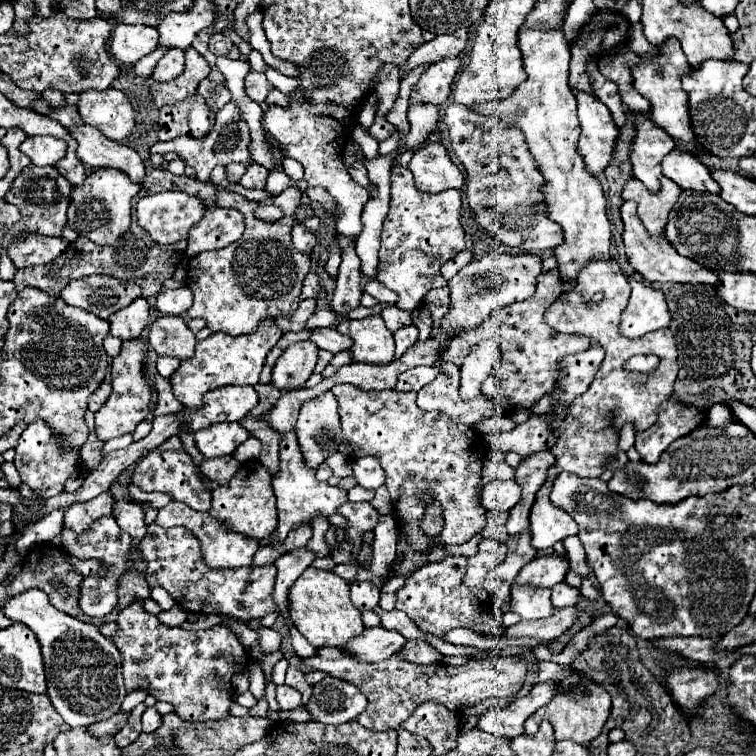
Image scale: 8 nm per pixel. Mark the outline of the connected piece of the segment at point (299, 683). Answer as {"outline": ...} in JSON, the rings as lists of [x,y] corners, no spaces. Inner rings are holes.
{"outline":[[[290,666],[288,672],[286,672],[286,684],[290,684],[292,688],[296,688],[302,694],[302,704],[306,706],[306,702],[310,700],[310,694],[312,694],[312,686],[306,682],[304,672],[300,672],[298,668]]]}

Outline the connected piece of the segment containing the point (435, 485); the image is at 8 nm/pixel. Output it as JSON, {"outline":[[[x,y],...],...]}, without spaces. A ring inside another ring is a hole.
{"outline":[[[340,384],[340,386],[332,388],[332,394],[338,400],[338,412],[340,412],[340,420],[342,420],[342,432],[344,432],[344,442],[340,444],[340,452],[348,454],[350,460],[366,456],[366,454],[378,456],[378,460],[386,472],[386,486],[390,490],[392,506],[396,510],[398,518],[402,520],[402,522],[398,522],[400,530],[408,534],[408,540],[412,542],[412,546],[416,550],[426,550],[426,546],[430,542],[434,542],[432,538],[422,538],[422,530],[420,530],[420,518],[424,514],[426,504],[420,500],[418,494],[424,490],[434,490],[436,500],[440,500],[444,512],[446,512],[446,526],[444,526],[444,532],[440,534],[440,538],[446,538],[446,544],[464,544],[476,532],[480,532],[484,528],[486,510],[478,502],[478,492],[480,492],[478,488],[480,488],[480,480],[482,480],[480,478],[482,470],[478,470],[478,466],[484,466],[482,446],[486,446],[486,442],[482,440],[480,434],[476,434],[466,424],[452,422],[442,412],[420,410],[416,404],[416,392],[398,392],[398,390],[364,392],[356,386]]]}

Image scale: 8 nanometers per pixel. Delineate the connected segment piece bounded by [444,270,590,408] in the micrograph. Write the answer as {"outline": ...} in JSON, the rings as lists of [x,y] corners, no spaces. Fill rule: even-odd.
{"outline":[[[558,270],[540,274],[536,292],[530,298],[510,304],[510,306],[490,314],[490,318],[486,318],[476,330],[468,330],[468,334],[456,336],[454,342],[450,342],[448,350],[444,352],[446,362],[454,362],[454,344],[460,344],[460,342],[478,344],[478,342],[488,342],[488,340],[498,342],[498,366],[494,370],[494,378],[488,378],[482,384],[482,392],[494,400],[506,398],[514,406],[532,408],[534,402],[538,402],[538,398],[552,394],[554,382],[558,376],[558,368],[556,368],[558,360],[568,354],[584,352],[590,346],[590,340],[586,336],[556,332],[542,318],[544,310],[550,304],[554,304],[560,298],[560,294],[564,294],[564,292],[568,292],[566,282],[562,282]],[[492,338],[498,338],[498,340]]]}

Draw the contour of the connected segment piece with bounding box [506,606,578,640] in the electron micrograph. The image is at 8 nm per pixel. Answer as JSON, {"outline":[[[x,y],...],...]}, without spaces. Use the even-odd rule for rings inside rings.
{"outline":[[[576,606],[556,608],[550,618],[522,620],[516,626],[510,626],[506,630],[506,636],[514,636],[514,638],[530,636],[530,638],[538,638],[538,640],[554,640],[554,638],[560,638],[566,630],[570,630],[576,620],[578,620]]]}

